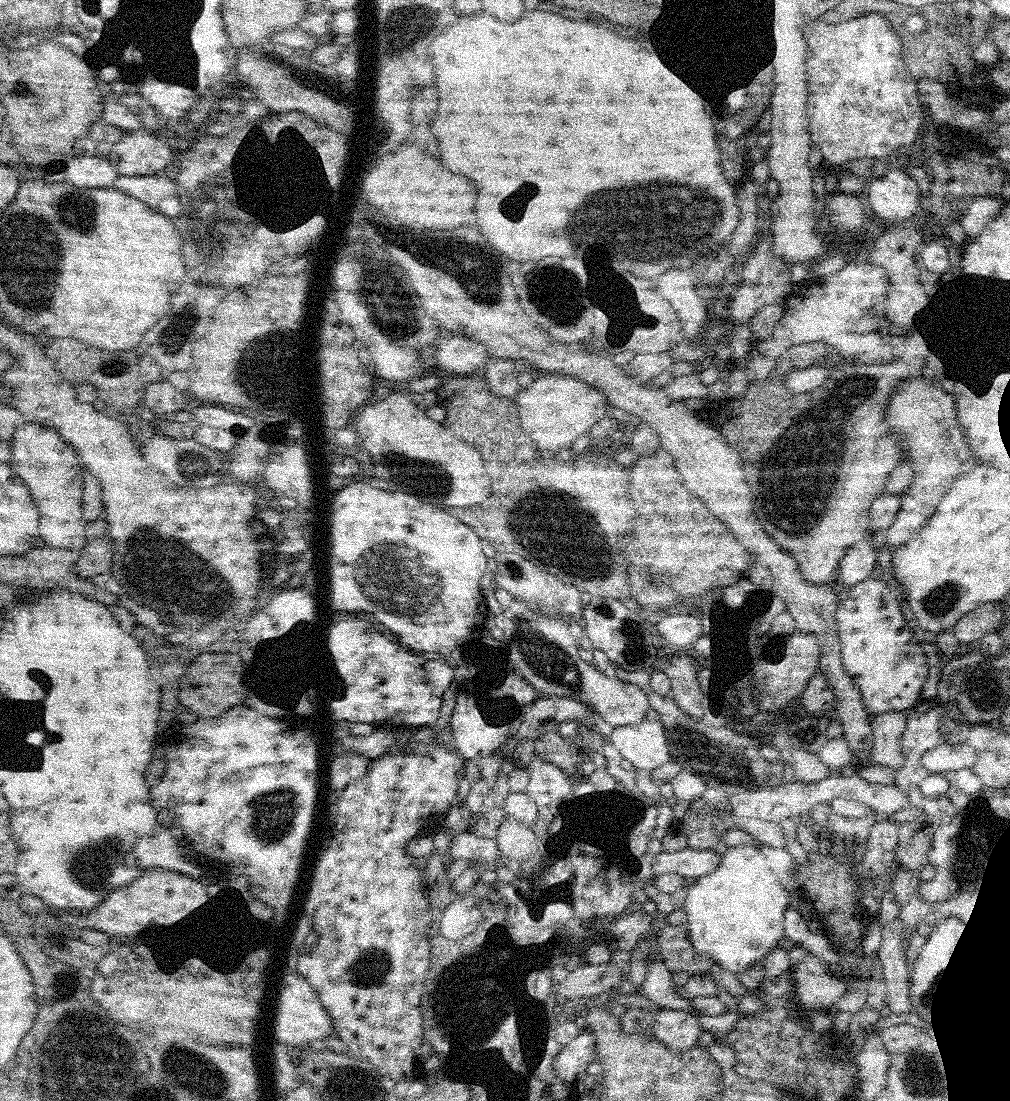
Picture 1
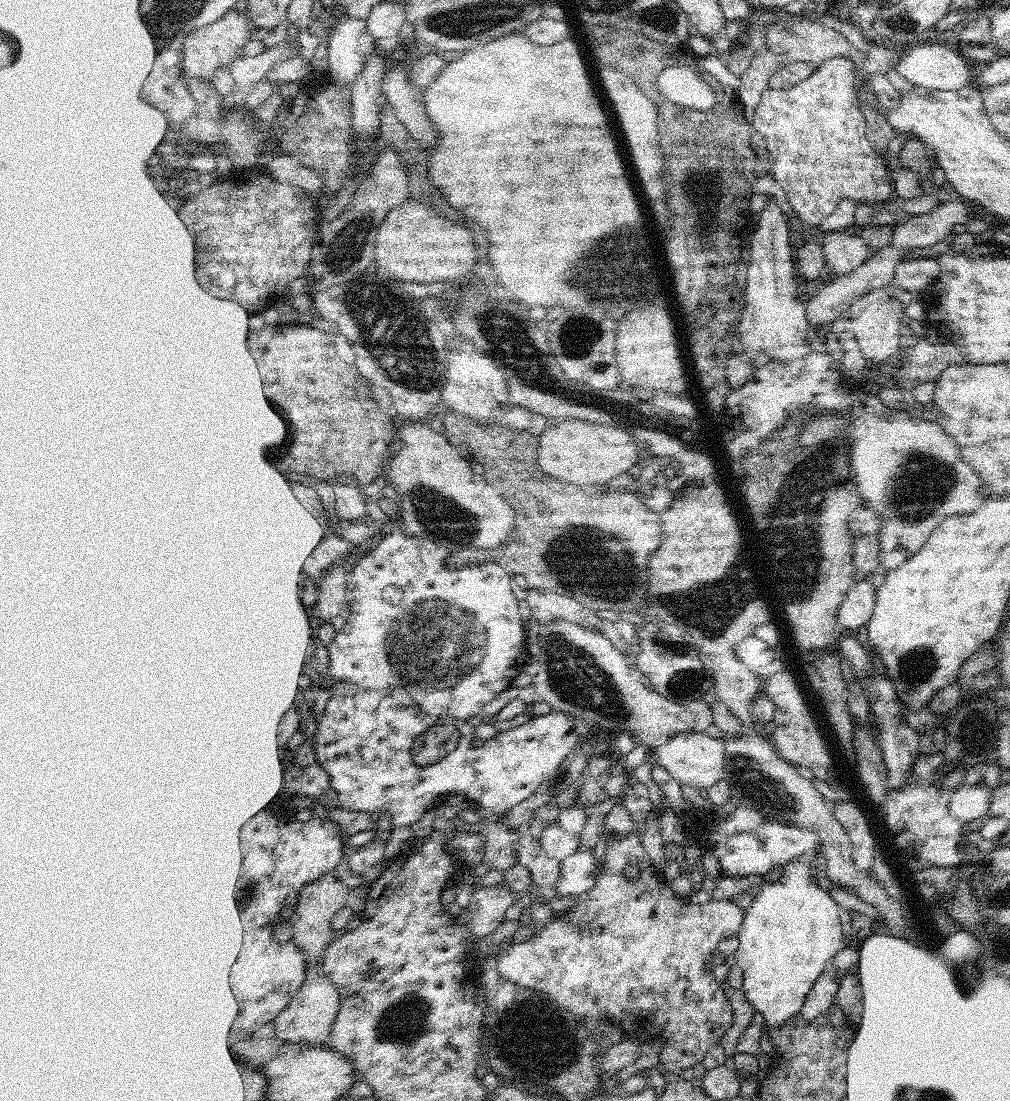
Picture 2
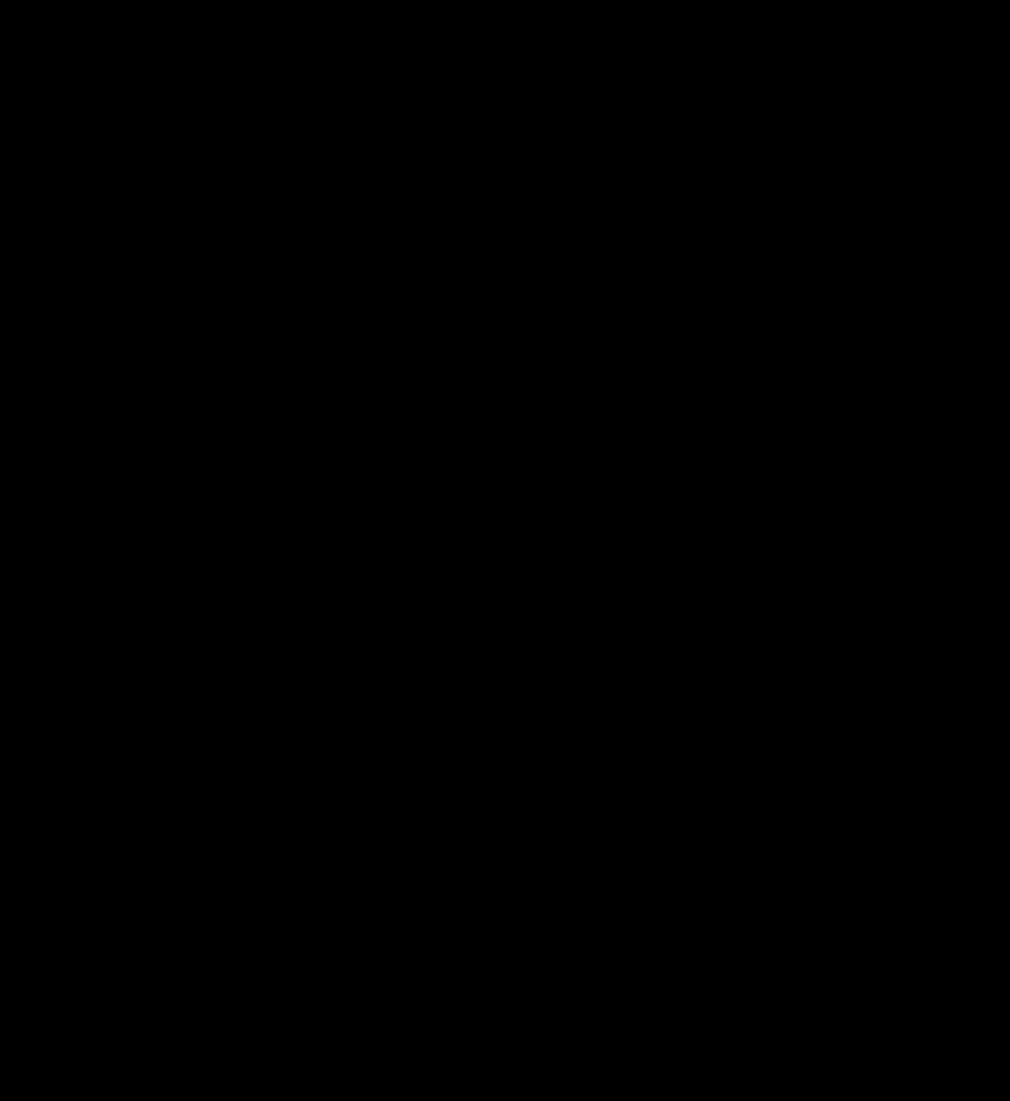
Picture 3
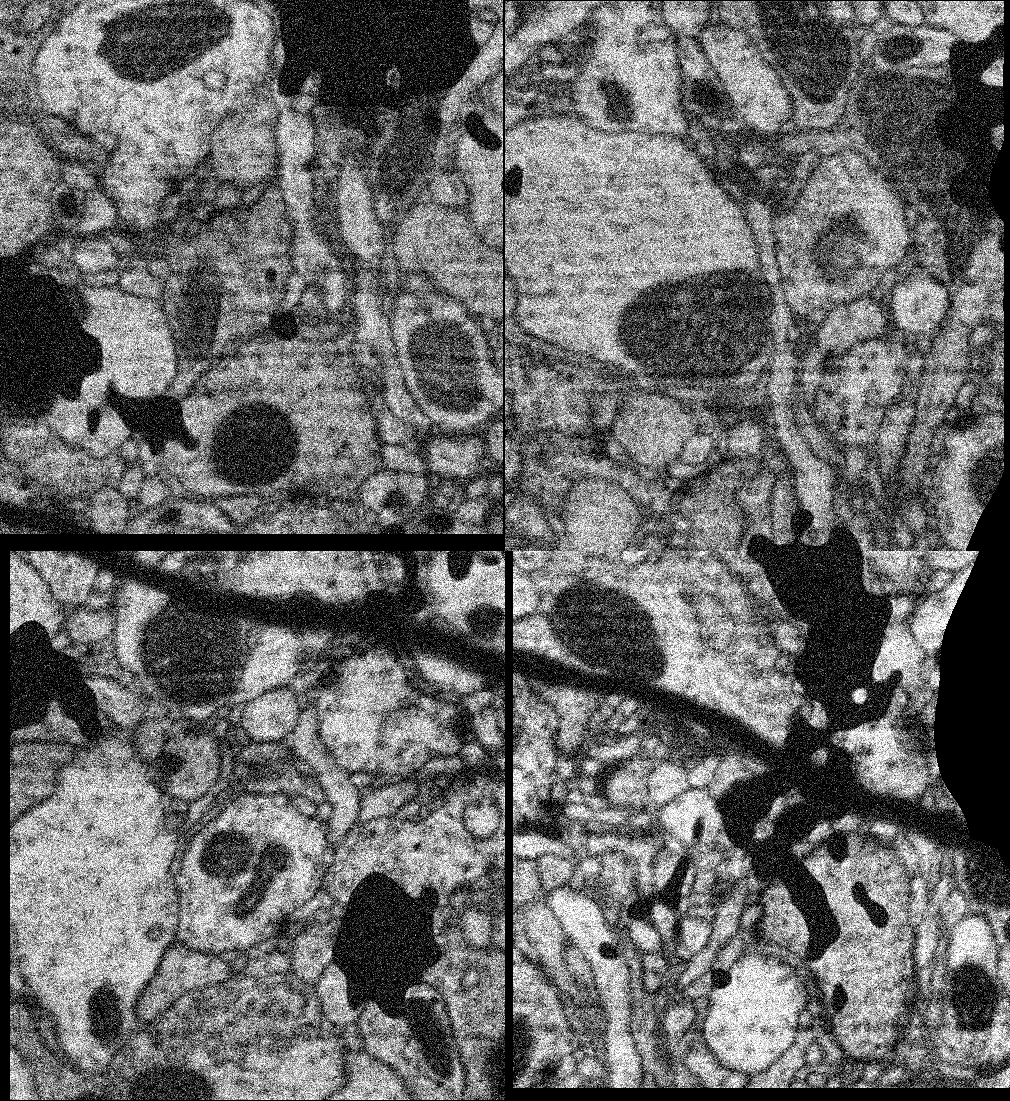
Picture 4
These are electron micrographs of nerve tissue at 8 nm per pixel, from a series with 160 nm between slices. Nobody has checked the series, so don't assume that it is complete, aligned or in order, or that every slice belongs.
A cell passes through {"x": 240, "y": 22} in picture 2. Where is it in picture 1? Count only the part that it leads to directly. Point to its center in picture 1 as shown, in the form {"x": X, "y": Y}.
{"x": 255, "y": 12}

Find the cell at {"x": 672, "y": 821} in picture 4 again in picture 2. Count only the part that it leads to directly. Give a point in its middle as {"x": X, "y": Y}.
{"x": 696, "y": 760}

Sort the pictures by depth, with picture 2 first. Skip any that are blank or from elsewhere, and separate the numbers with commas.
2, 1, 4

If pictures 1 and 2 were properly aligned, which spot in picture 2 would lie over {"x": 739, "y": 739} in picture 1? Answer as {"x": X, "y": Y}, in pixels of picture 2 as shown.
{"x": 789, "y": 775}

